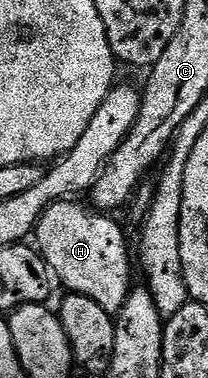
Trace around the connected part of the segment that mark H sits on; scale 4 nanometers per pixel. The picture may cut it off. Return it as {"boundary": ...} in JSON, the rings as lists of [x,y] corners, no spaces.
{"boundary":[[[70,196],[58,198],[51,202],[38,217],[36,245],[46,257],[46,263],[56,275],[57,281],[59,278],[60,281],[66,282],[66,288],[69,291],[88,294],[95,298],[104,309],[117,312],[121,310],[122,303],[131,292],[130,277],[134,274],[133,268],[130,267],[130,246],[126,243],[126,234],[116,219],[106,215],[109,213],[93,205],[90,207],[82,202],[73,202],[72,199],[73,197]]]}

